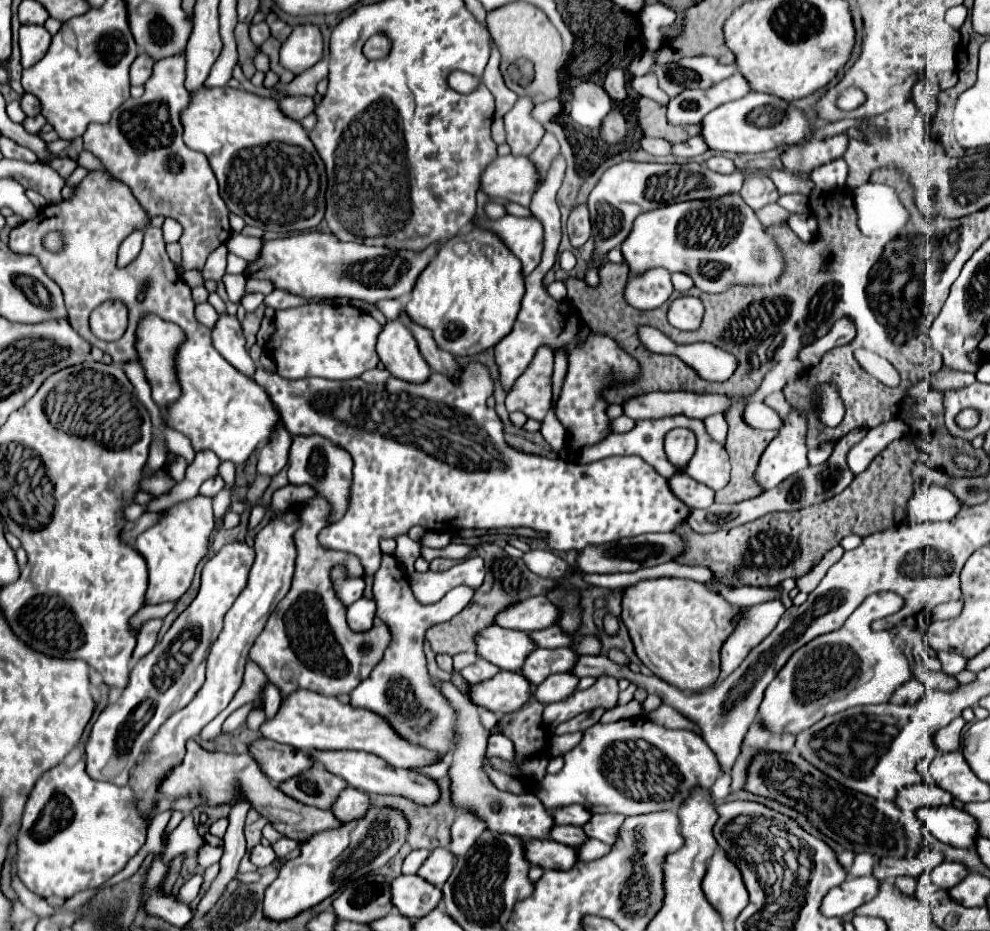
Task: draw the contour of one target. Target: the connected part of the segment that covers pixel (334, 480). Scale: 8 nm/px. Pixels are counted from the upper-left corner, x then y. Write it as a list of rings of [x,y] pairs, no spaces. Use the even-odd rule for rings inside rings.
[[[311,435],[311,437],[293,437],[293,445],[289,451],[289,483],[293,485],[309,485],[317,491],[317,497],[323,497],[331,511],[329,511],[329,523],[339,521],[349,507],[349,491],[351,491],[351,469],[353,459],[343,451],[341,447],[333,445],[329,439]]]

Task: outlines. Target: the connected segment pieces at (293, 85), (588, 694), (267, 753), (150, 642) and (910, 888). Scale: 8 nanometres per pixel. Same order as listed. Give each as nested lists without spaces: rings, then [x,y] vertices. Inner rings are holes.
[[[321,59],[315,67],[297,75],[289,85],[275,85],[277,89],[285,89],[289,95],[315,95],[315,87],[321,79],[327,77],[329,59]]]
[[[601,675],[597,677],[597,683],[593,687],[585,691],[577,691],[559,703],[547,705],[543,711],[543,719],[551,729],[555,729],[559,723],[573,719],[583,711],[591,711],[597,707],[613,709],[617,705],[617,699],[619,699],[617,679],[609,675]]]
[[[255,739],[249,745],[249,753],[261,767],[261,771],[271,779],[271,781],[285,781],[295,777],[297,773],[309,769],[313,761],[309,759],[307,753],[301,749],[295,749],[291,745],[279,745],[269,739]]]
[[[151,619],[151,621],[147,621],[147,623],[141,627],[141,631],[139,631],[139,635],[137,635],[135,653],[133,653],[133,659],[135,659],[135,661],[143,659],[143,655],[147,655],[147,653],[153,649],[153,645],[157,643],[157,633],[159,633],[161,625],[163,625],[161,619]]]
[[[897,877],[897,879],[893,881],[893,885],[895,885],[895,889],[899,889],[903,895],[911,897],[911,895],[915,895],[917,881],[915,881],[913,877]]]

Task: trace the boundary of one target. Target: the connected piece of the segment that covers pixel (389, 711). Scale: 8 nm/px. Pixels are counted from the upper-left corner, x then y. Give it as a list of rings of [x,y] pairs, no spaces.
[[[383,553],[379,571],[373,577],[373,599],[377,603],[377,617],[391,631],[391,643],[375,671],[371,671],[371,675],[351,693],[353,707],[363,707],[383,715],[383,719],[391,723],[397,735],[409,743],[439,751],[443,757],[451,751],[451,747],[455,747],[455,727],[451,727],[455,711],[451,711],[451,703],[447,703],[445,695],[439,691],[427,671],[427,659],[423,653],[425,631],[463,611],[473,593],[475,591],[471,587],[455,587],[439,601],[439,605],[421,605],[413,597],[409,579],[405,577],[399,561],[393,555]]]

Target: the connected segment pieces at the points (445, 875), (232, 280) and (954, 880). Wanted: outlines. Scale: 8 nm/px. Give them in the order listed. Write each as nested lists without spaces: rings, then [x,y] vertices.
[[[435,849],[429,853],[429,859],[425,859],[423,867],[419,867],[417,875],[435,887],[443,887],[443,883],[449,879],[455,865],[455,857],[447,849]]]
[[[225,275],[223,277],[223,283],[225,283],[225,289],[227,289],[227,295],[229,295],[229,301],[233,301],[235,305],[239,305],[241,297],[245,295],[245,277],[243,275]]]
[[[941,863],[939,867],[935,867],[935,871],[929,871],[925,877],[939,889],[951,889],[967,877],[967,869],[959,863]]]

